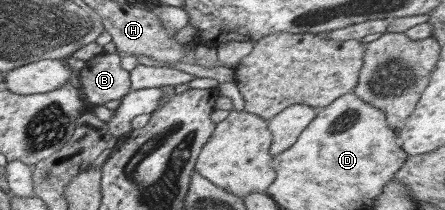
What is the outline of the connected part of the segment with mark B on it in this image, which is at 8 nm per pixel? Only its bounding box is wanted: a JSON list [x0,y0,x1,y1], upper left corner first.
[80,54,131,105]

